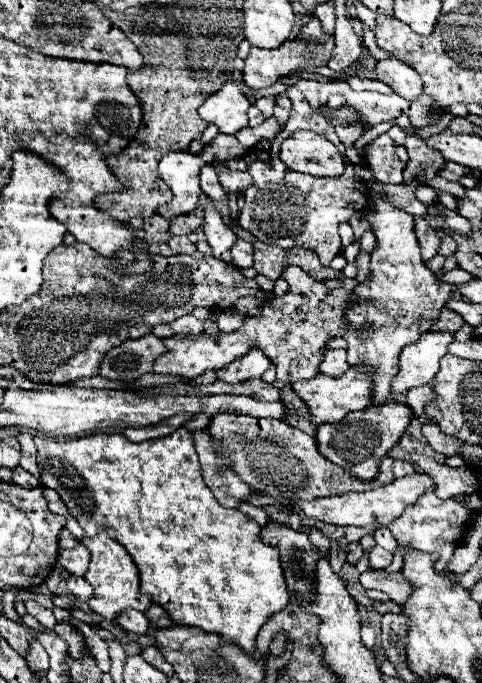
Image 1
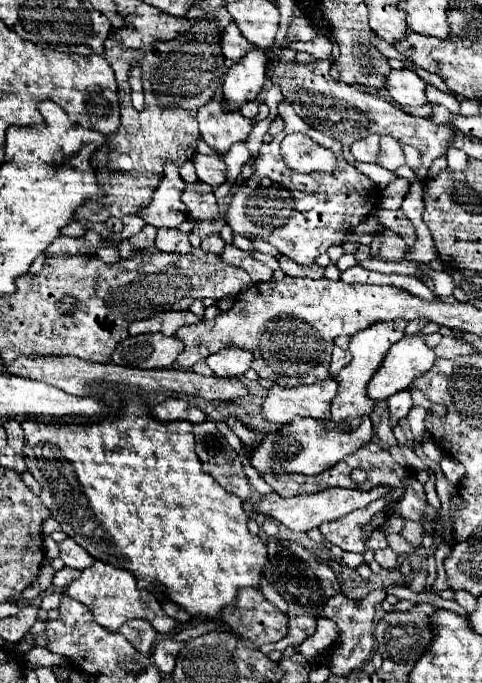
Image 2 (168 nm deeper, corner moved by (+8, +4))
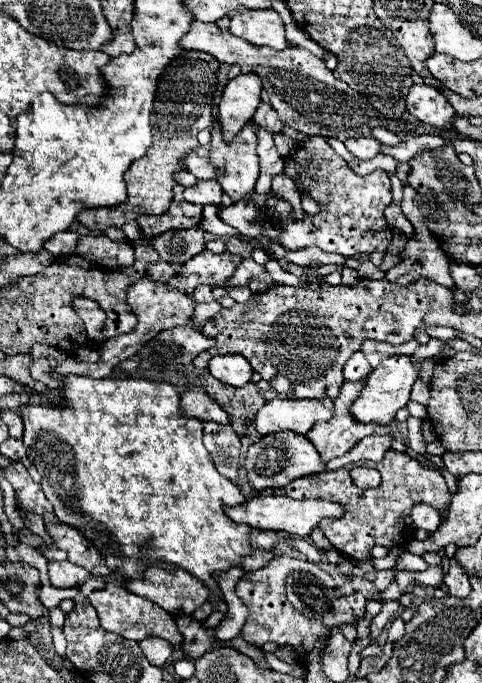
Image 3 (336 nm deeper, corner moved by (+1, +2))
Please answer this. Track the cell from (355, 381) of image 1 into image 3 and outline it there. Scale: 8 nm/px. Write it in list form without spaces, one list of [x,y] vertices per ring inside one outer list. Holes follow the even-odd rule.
[[[273,398],[255,414],[255,430],[261,436],[275,432],[307,434],[315,422],[333,416],[331,400],[287,400]]]

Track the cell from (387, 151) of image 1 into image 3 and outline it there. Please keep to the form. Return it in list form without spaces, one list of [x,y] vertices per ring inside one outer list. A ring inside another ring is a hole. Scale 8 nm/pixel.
[[[357,136],[357,138],[347,138],[345,146],[355,158],[369,160],[379,152],[381,142],[377,142],[373,136]]]

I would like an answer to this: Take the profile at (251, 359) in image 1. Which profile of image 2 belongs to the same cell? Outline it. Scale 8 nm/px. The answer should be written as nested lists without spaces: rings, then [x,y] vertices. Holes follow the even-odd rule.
[[[232,346],[212,354],[206,360],[206,364],[216,376],[244,376],[244,372],[252,366],[252,362],[254,362],[254,356],[250,352],[236,350]]]

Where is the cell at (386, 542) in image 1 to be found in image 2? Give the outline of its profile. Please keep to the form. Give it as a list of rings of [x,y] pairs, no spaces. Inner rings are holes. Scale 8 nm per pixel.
[[[388,534],[386,540],[388,540],[388,546],[390,546],[396,554],[414,554],[414,548],[408,546],[408,542],[406,542],[400,534]]]

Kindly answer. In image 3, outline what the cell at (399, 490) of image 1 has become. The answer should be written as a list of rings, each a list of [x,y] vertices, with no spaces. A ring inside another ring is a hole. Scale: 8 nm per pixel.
[[[253,496],[245,500],[239,506],[231,506],[225,510],[225,514],[237,522],[237,524],[247,524],[257,530],[273,530],[273,532],[287,532],[291,536],[305,538],[311,534],[311,530],[321,522],[321,518],[337,518],[343,514],[343,508],[339,504],[329,502],[329,500],[293,500],[289,496]]]

